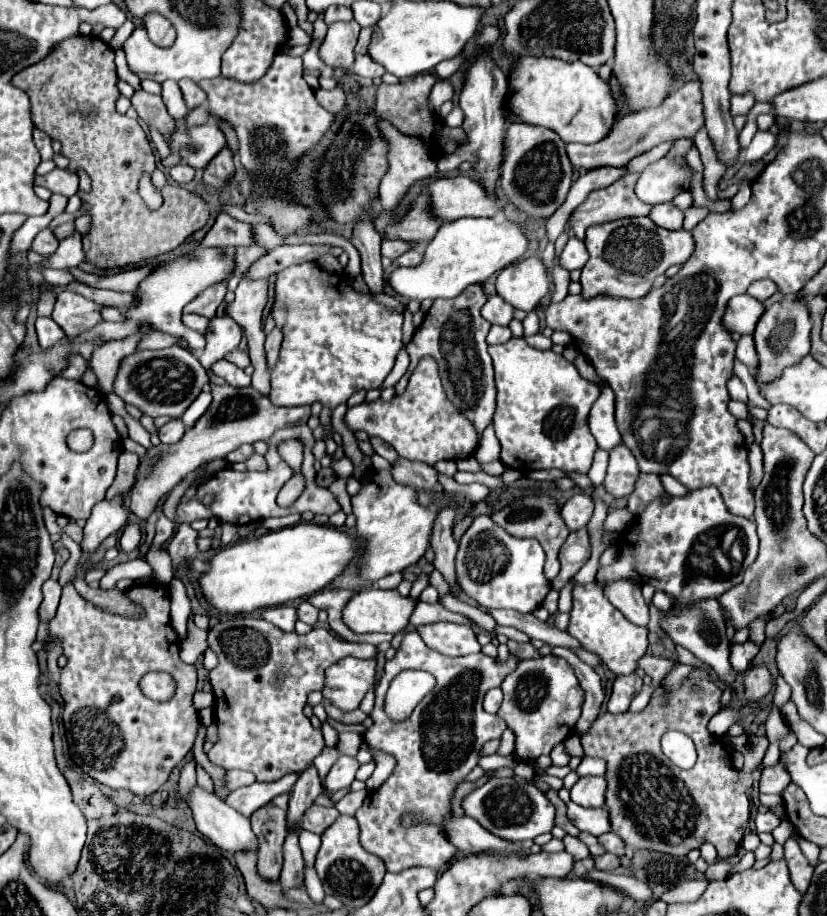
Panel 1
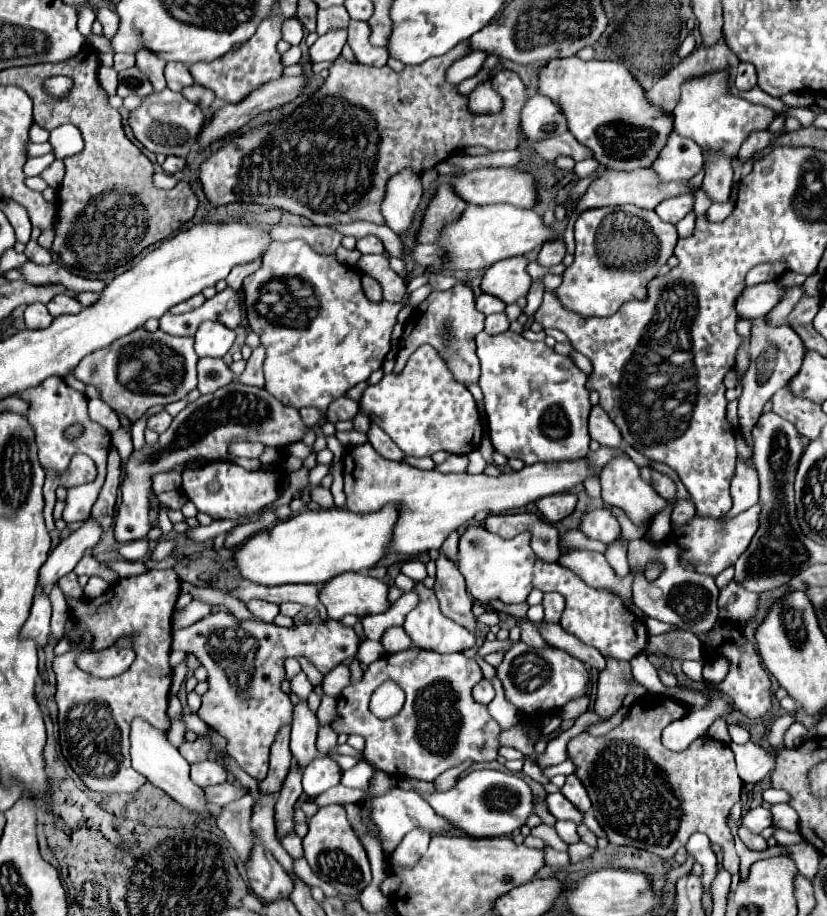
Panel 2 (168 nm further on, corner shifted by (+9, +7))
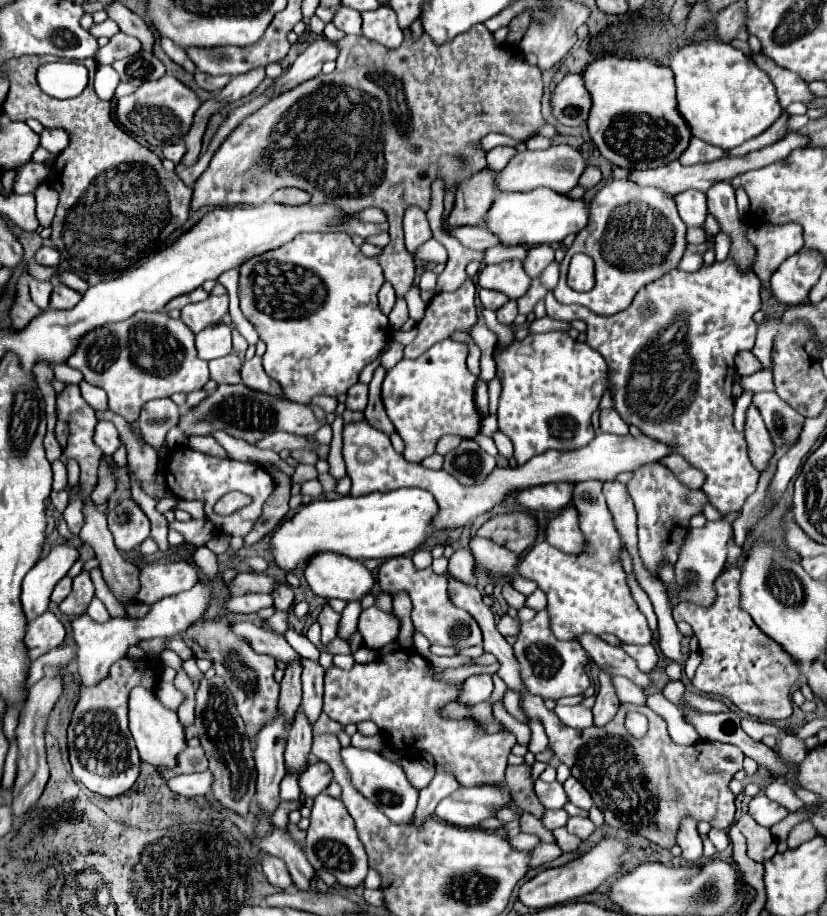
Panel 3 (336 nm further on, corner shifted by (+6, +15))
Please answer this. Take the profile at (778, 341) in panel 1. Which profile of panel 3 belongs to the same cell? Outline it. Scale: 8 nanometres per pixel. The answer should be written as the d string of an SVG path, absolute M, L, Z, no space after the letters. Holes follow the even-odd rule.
M756 407L748 409L744 433L746 433L746 441L748 441L750 461L752 461L752 465L756 465L756 471L764 473L768 469L768 463L770 463L776 447L772 445L770 433L768 433L768 429L766 429Z

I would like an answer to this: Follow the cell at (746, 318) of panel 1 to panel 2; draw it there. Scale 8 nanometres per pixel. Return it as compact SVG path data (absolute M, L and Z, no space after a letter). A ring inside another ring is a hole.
M769 281L753 287L745 287L741 297L737 297L739 319L761 319L765 317L781 299L783 287L779 281Z

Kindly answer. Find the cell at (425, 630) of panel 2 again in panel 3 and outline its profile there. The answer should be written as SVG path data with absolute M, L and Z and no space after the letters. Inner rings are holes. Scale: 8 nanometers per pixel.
M404 555L404 557L392 557L378 567L378 585L382 592L391 596L399 591L405 591L410 595L414 629L424 633L430 643L438 643L438 645L454 647L454 649L482 645L482 631L476 619L468 611L452 605L448 597L448 577L446 575L436 575L430 567L420 571L414 567L412 559Z

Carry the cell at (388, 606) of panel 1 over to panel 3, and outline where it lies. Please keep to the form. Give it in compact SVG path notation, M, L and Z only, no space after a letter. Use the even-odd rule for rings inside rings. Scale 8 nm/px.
M336 553L314 555L304 565L304 577L310 589L324 599L362 599L374 585L372 573L360 561Z

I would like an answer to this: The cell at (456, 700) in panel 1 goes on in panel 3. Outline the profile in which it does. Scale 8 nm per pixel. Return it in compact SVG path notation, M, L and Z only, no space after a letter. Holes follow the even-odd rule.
M398 649L392 655L378 657L368 665L354 665L350 671L330 667L324 679L324 713L338 721L340 725L360 723L372 719L378 729L384 733L386 743L394 747L402 757L410 757L416 753L432 753L436 765L444 765L454 773L454 777L462 785L504 785L504 771L508 765L510 749L516 745L516 737L512 733L482 733L476 727L474 719L446 721L438 715L438 709L450 701L456 701L460 685L446 685L434 679L434 667L416 653L416 649Z

